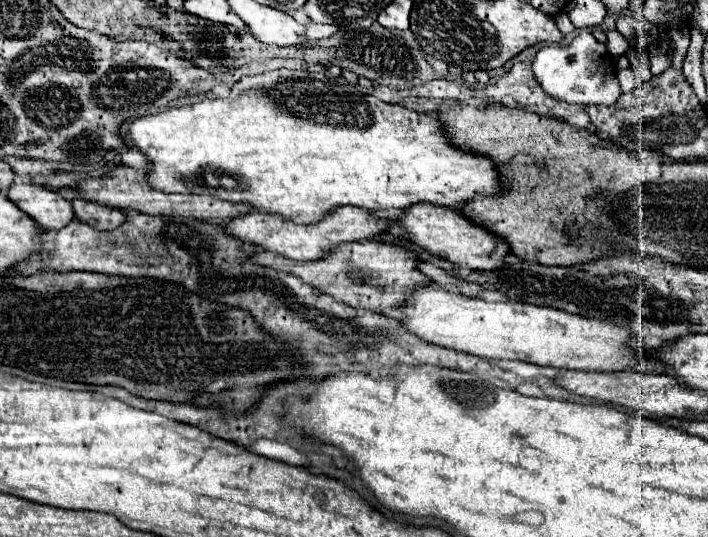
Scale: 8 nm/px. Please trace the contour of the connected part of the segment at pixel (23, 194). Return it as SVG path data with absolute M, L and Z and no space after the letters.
M12 185L8 197L44 229L58 231L74 219L72 203L58 191L40 185Z

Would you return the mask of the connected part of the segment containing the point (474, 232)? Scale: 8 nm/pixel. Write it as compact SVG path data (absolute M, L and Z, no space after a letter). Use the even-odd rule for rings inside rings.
M418 203L406 209L404 217L398 219L398 225L406 229L412 243L460 267L482 269L482 271L494 271L494 269L508 267L504 261L504 257L510 255L508 243L502 237L484 229L482 225L470 221L460 209L446 209L446 207L438 207L432 203Z

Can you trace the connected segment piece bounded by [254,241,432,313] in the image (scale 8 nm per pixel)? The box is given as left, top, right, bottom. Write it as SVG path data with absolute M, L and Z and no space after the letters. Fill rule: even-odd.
M382 241L344 243L332 255L328 255L326 259L320 259L320 261L294 261L294 259L284 259L282 255L272 255L268 251L256 253L254 261L258 265L264 265L264 267L288 271L288 273L300 277L304 283L310 283L312 287L324 291L326 295L332 295L334 299L338 299L338 301L342 301L342 303L346 303L350 307L360 307L360 309L368 309L368 311L374 311L374 313L384 313L388 309L402 307L402 303L406 303L406 291L414 291L414 287L422 287L422 285L430 285L432 283L418 269L418 259L416 259L416 255L412 251L408 251L406 247L388 245L388 243L382 243Z

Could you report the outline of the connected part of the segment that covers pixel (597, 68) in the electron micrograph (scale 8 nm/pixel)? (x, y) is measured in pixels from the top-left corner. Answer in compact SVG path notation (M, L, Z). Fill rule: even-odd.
M582 31L568 47L550 45L540 49L532 61L532 71L548 95L566 103L612 105L622 93L616 79L616 69L612 65L612 55L608 53L606 45L596 41L590 31Z

